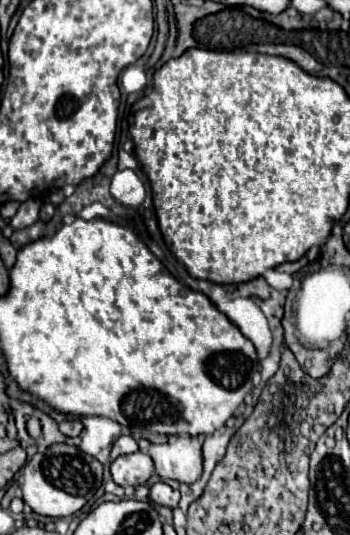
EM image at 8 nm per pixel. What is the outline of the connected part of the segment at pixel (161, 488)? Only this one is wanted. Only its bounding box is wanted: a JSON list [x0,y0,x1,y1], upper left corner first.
[149,482,179,508]

